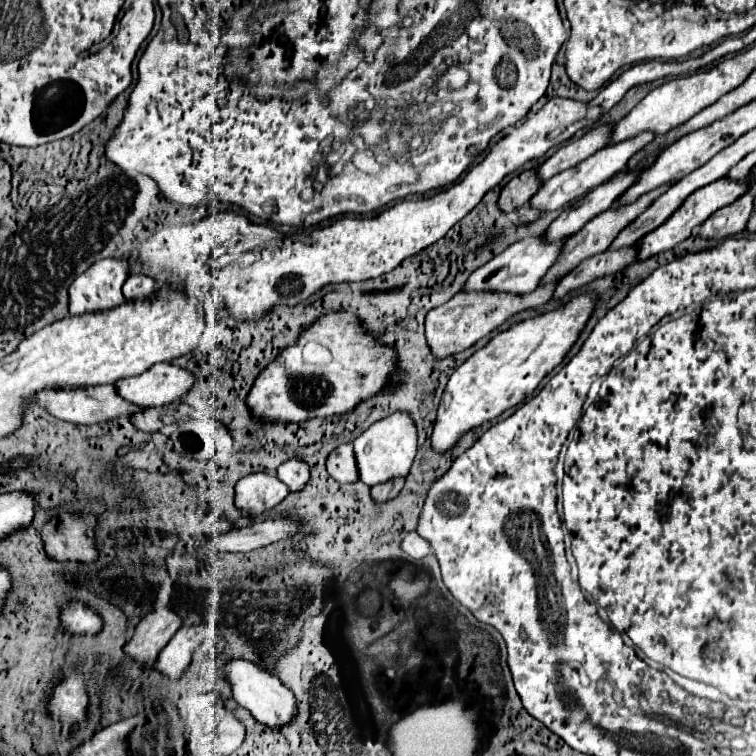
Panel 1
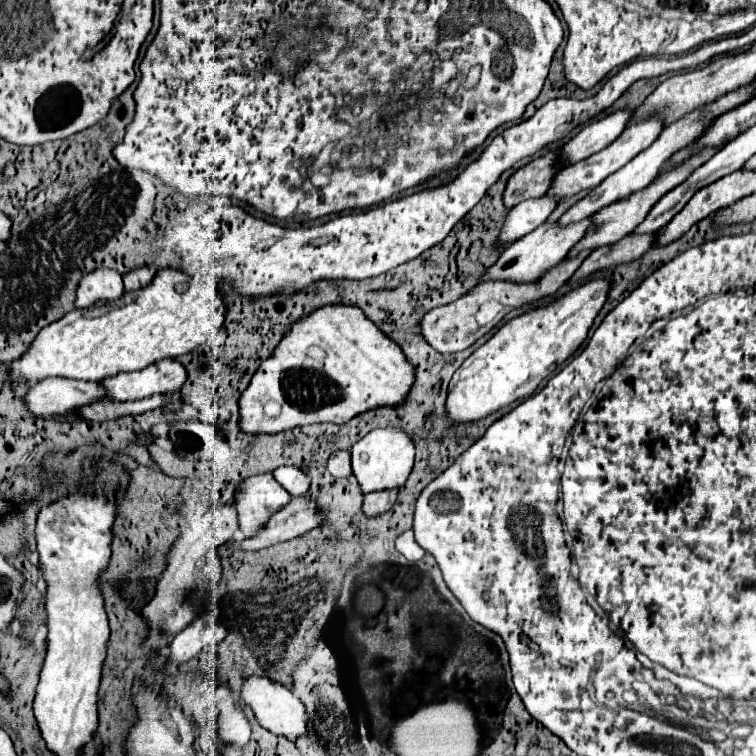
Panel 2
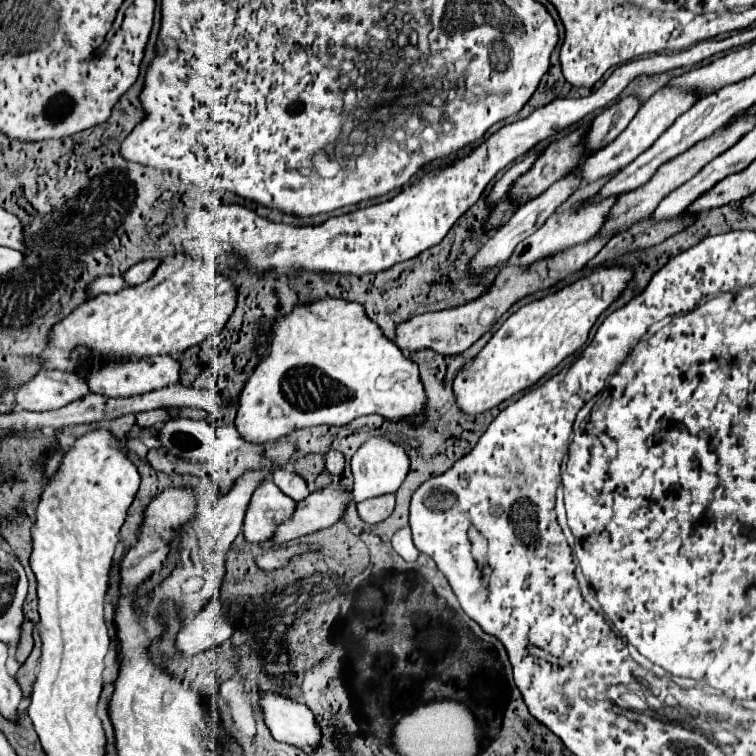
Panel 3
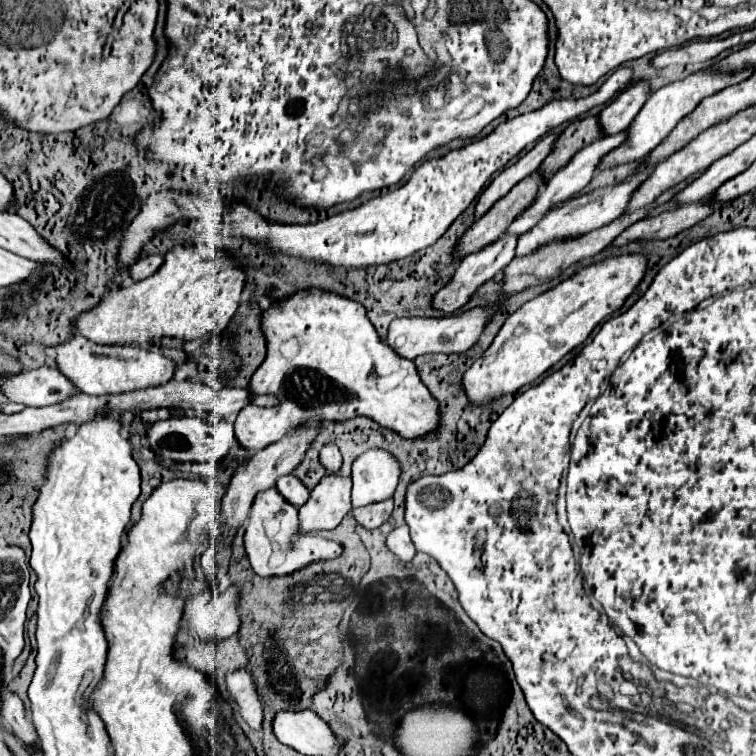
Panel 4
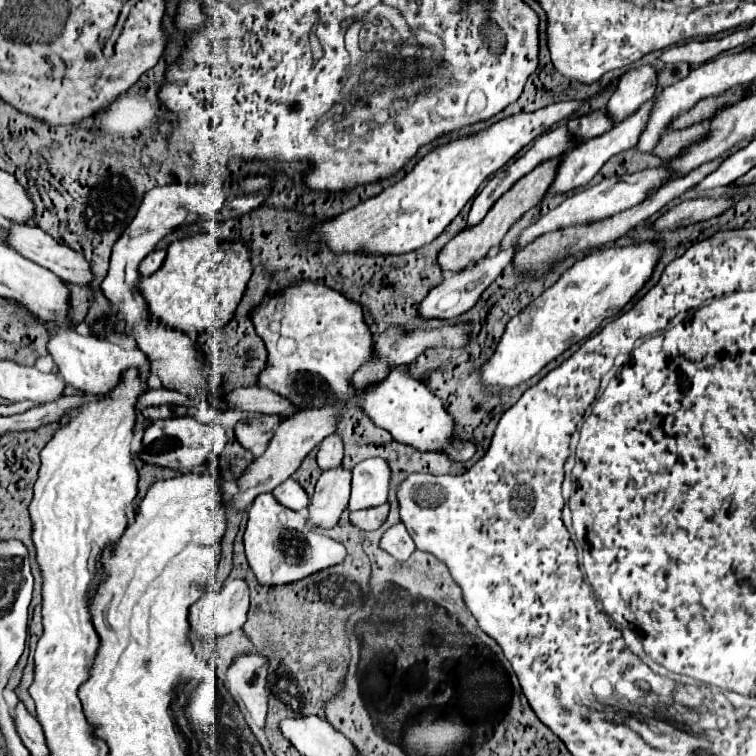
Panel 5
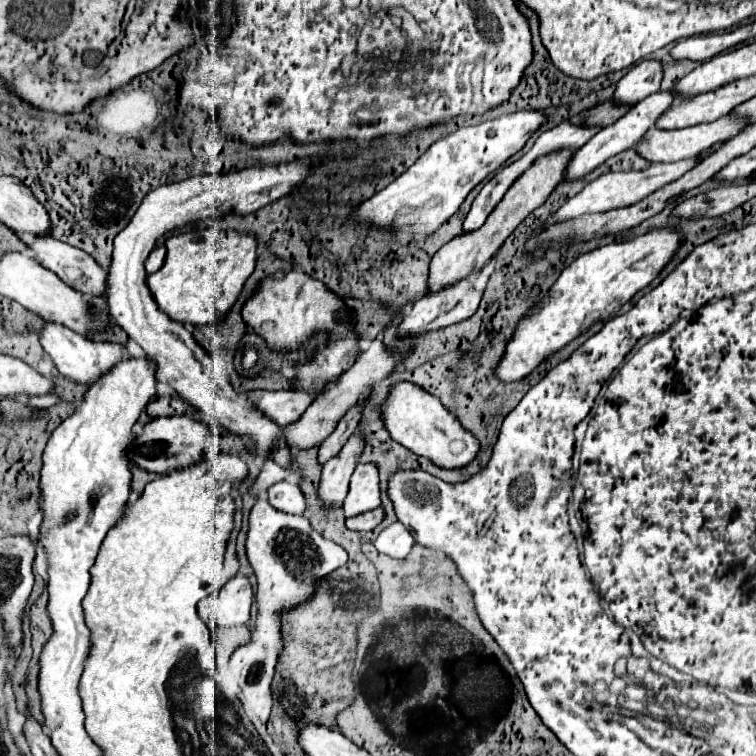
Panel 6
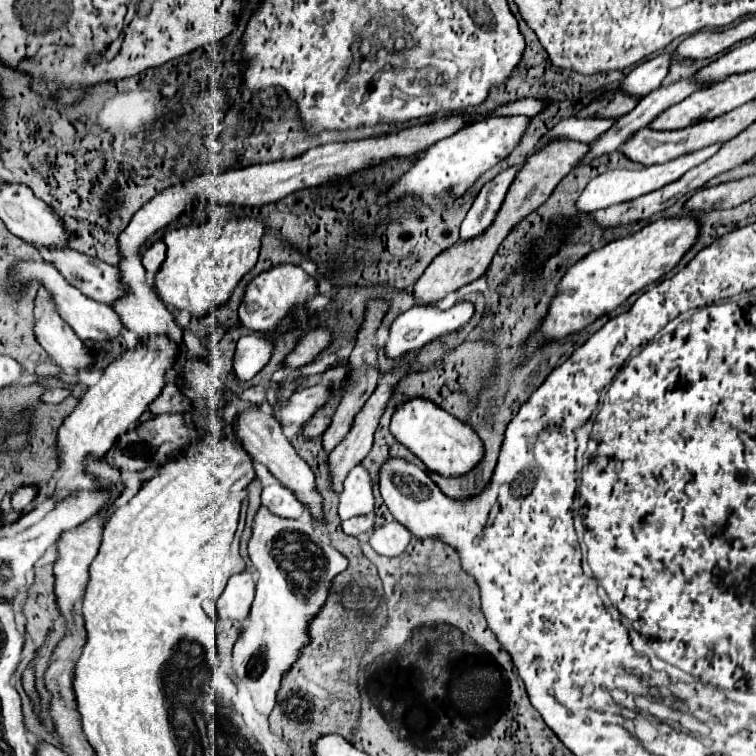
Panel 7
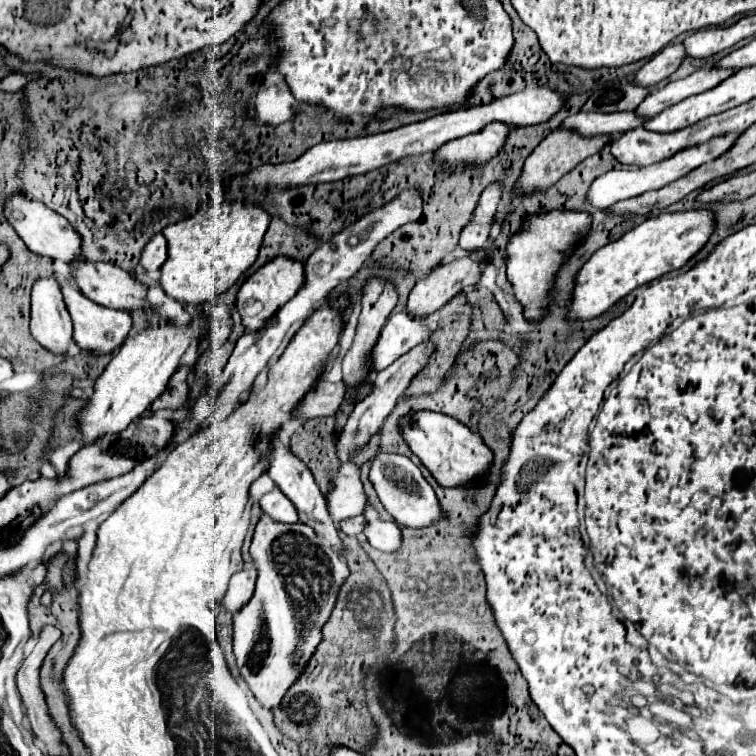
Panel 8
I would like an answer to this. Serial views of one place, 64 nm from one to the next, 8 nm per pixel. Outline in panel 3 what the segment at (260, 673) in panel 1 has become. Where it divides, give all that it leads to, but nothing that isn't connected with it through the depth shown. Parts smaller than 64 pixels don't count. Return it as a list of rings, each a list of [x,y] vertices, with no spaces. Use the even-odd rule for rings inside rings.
[[[262,692],[258,708],[270,734],[298,748],[316,748],[320,730],[306,704],[300,704],[280,692]]]

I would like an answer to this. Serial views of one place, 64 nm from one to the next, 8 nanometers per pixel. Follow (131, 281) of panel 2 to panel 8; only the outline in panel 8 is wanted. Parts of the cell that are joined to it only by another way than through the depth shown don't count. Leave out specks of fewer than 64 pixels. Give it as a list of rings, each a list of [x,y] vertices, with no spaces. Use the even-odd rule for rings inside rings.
[[[156,234],[144,248],[140,264],[148,272],[158,272],[160,266],[166,262],[166,240],[162,234]]]

